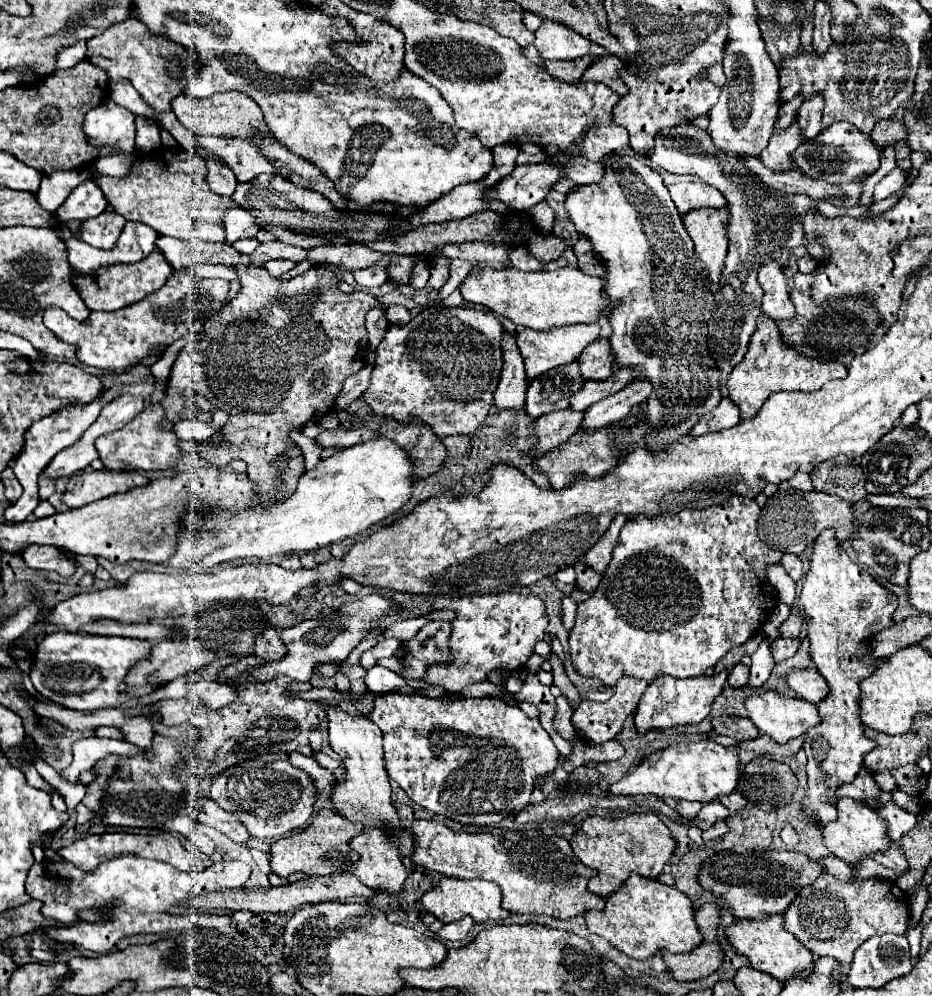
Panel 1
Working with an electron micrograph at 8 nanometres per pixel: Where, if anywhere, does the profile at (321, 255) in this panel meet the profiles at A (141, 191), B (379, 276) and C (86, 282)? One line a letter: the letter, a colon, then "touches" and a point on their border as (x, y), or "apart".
A: touches (192, 240)
B: touches (369, 266)
C: touches (146, 295)

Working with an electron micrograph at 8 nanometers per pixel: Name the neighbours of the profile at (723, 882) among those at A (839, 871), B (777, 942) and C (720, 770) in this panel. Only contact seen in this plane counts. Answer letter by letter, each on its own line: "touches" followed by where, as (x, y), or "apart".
A: touches (823, 865)
B: touches (761, 918)
C: apart

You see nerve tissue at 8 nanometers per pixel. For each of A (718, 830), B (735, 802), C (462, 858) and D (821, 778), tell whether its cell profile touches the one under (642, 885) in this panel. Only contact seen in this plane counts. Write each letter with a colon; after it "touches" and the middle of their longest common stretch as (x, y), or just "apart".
A: apart
B: apart
C: touches (596, 909)
D: apart

